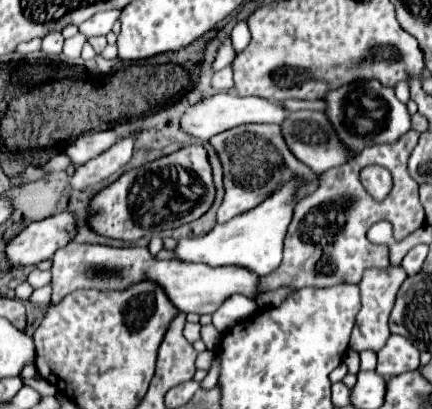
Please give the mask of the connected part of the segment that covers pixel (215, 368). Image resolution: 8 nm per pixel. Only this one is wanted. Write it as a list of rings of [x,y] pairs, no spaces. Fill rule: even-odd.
[[[214,356],[212,367],[209,370],[207,376],[201,382],[201,388],[203,389],[214,388],[218,381],[219,372],[220,372],[219,357]]]

